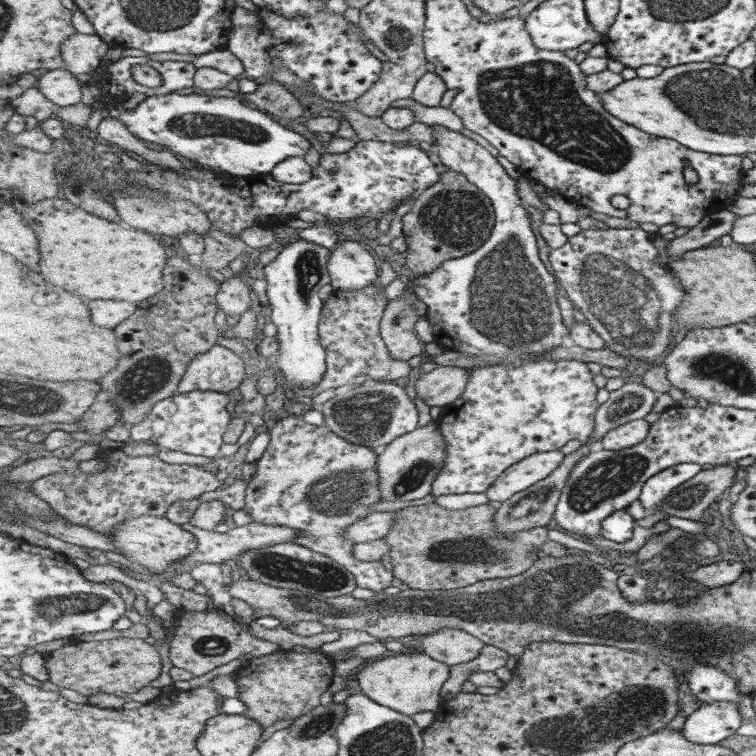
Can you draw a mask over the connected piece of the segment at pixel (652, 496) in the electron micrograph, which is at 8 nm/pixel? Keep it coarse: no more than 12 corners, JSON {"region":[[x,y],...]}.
{"region":[[673,465],[652,476],[640,502],[645,513],[661,514],[665,496],[701,470]]}

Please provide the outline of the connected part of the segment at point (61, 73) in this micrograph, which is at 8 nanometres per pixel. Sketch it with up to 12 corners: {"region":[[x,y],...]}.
{"region":[[66,68],[49,70],[37,87],[58,106],[81,102],[83,88]]}

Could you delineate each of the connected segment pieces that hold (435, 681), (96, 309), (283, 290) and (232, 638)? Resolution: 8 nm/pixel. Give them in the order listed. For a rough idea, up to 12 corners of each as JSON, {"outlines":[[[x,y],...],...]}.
{"outlines":[[[417,653],[369,660],[358,676],[375,703],[435,713],[451,668]],[[91,302],[93,322],[116,329],[133,317],[140,304]],[[297,237],[261,268],[276,369],[294,393],[327,371],[332,249]],[[213,606],[182,611],[170,660],[195,677],[241,657],[277,654]]]}

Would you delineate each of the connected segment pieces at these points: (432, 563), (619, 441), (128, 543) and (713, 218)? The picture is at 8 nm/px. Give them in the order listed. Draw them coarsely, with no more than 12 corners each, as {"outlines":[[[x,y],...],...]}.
{"outlines":[[[488,503],[398,510],[394,576],[451,590],[525,572],[548,529]],[[643,419],[621,424],[601,440],[613,451],[640,445],[651,423]],[[132,517],[109,537],[115,552],[165,572],[199,546],[167,517]],[[721,210],[669,241],[670,256],[729,234],[737,216]]]}

